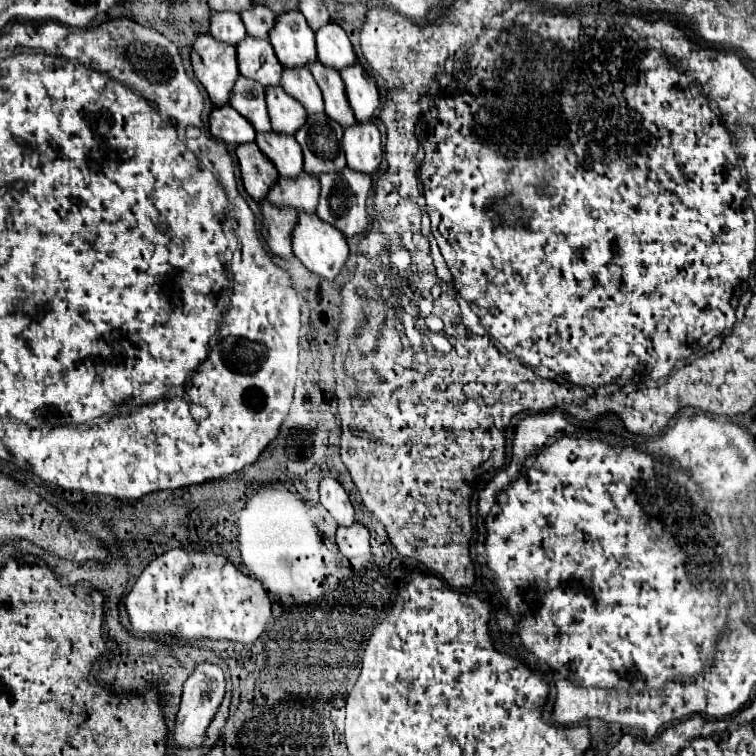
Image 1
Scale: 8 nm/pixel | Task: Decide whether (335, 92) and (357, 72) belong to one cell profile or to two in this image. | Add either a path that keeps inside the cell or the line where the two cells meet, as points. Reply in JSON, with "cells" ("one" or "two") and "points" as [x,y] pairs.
{"cells":"two","points":[[340,73],[345,85],[347,100],[351,105],[352,113],[354,113],[356,121],[358,123]]}

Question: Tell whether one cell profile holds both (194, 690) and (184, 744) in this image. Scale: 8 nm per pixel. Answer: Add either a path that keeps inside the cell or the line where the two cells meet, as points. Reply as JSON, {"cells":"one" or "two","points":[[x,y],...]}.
{"cells":"one","points":[[191,717]]}

